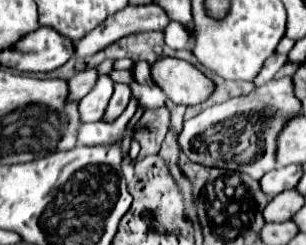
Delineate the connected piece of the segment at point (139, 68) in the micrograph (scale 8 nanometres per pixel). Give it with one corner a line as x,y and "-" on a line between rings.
146,61
136,62
133,67
134,79
140,84
151,84
150,65

